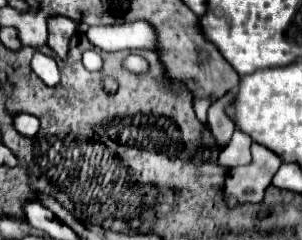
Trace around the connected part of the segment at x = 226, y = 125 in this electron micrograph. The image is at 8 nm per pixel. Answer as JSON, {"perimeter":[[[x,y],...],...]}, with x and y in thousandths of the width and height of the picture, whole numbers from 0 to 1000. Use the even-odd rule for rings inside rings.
{"perimeter":[[[758,383],[752,400],[738,400],[719,433],[705,433],[692,450],[692,542],[705,550],[712,575],[712,617],[732,633],[738,617],[752,617],[752,600],[765,592],[772,567],[772,508],[752,492],[745,475],[745,442],[758,442],[772,425],[772,383]]]}

